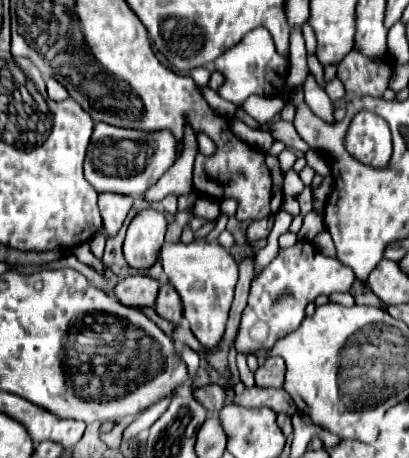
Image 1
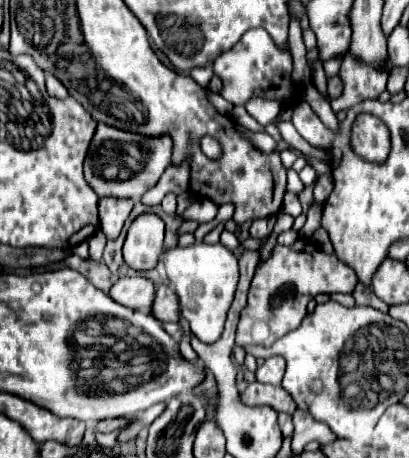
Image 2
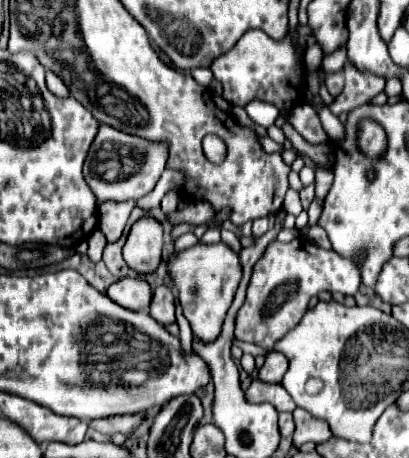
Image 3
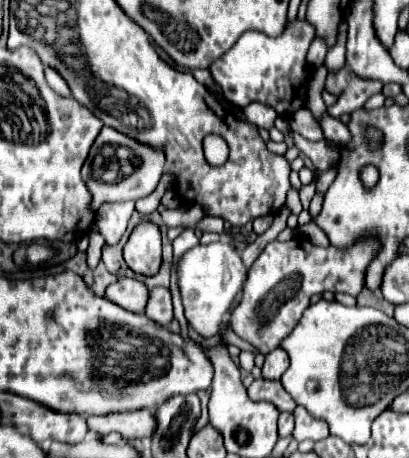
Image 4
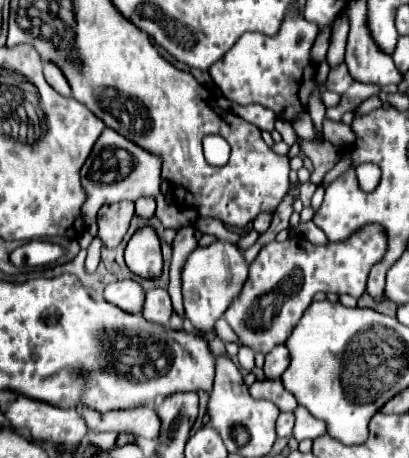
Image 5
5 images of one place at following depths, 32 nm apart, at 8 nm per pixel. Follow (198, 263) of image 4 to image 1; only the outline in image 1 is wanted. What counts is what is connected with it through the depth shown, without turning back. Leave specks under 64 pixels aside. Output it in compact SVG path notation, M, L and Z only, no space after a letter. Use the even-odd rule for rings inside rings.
M192 242L192 244L164 244L160 250L160 262L168 276L168 282L176 288L182 300L184 318L190 324L192 334L206 348L214 348L226 328L228 310L234 298L234 288L238 280L238 264L234 256L218 242Z

